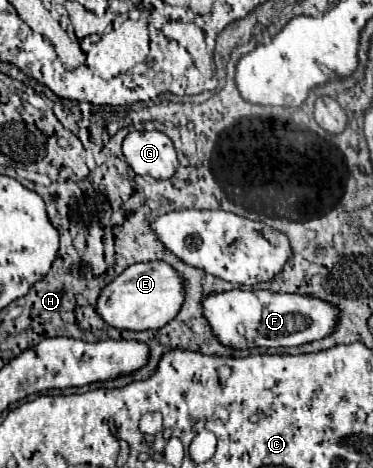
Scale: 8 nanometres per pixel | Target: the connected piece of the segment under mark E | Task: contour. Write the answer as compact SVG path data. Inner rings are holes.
M164 261L134 263L114 281L110 281L98 295L96 313L116 329L146 331L160 329L172 321L182 307L182 277Z

